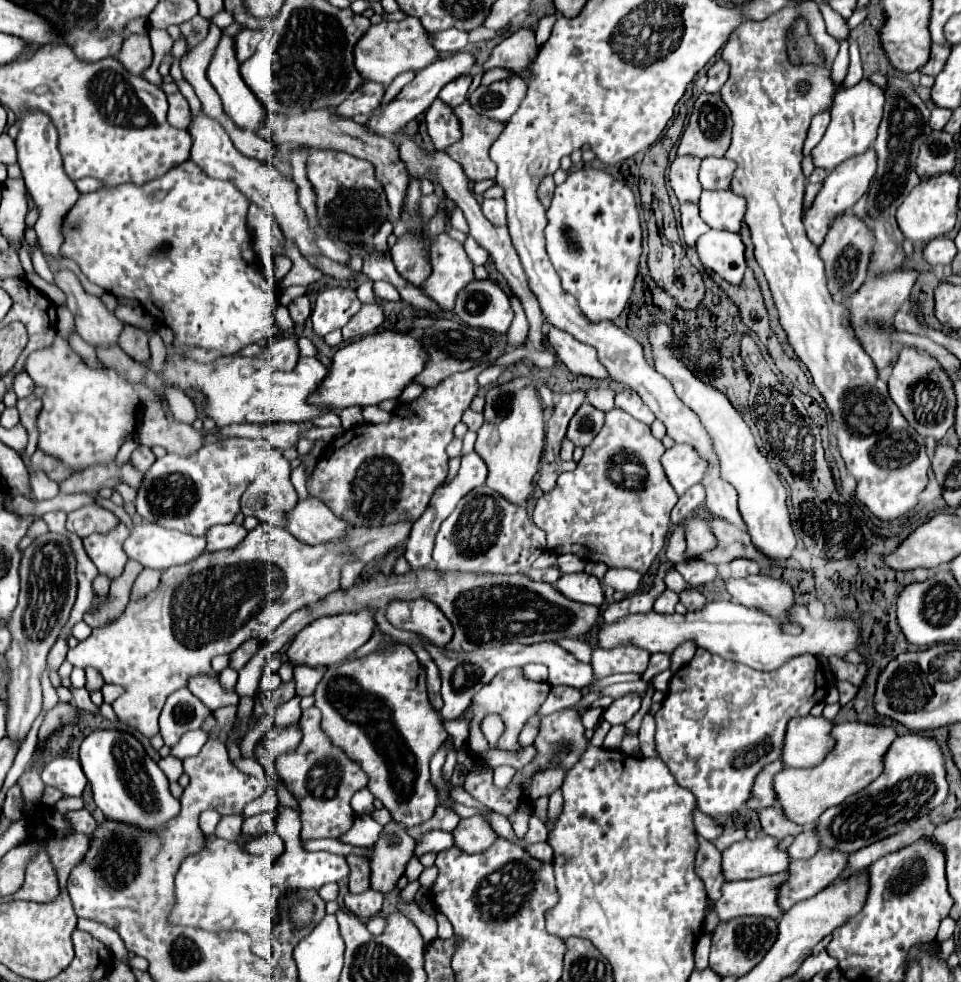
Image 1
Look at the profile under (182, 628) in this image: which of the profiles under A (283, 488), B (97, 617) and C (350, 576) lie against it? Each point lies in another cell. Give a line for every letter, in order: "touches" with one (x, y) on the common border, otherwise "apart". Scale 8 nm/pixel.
A: touches (271, 524)
B: touches (113, 619)
C: touches (345, 564)

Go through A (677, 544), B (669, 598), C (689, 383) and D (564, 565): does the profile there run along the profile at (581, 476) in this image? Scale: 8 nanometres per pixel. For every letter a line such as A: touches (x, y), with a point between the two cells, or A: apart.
A: touches (666, 539)
B: apart
C: apart
D: touches (575, 555)

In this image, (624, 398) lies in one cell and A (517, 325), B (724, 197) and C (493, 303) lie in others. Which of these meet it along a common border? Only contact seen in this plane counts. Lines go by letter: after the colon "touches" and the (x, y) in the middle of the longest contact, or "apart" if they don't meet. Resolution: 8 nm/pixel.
A: apart
B: apart
C: apart

